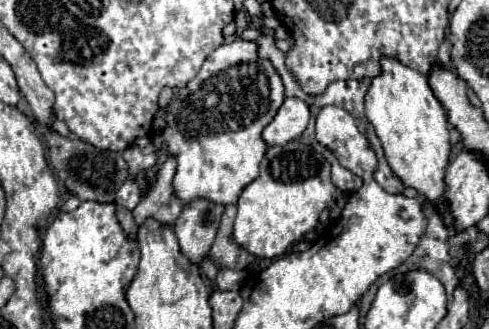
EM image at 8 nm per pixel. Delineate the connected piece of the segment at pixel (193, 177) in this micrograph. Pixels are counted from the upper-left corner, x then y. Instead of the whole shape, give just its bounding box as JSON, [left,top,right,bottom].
[163,39,285,205]

